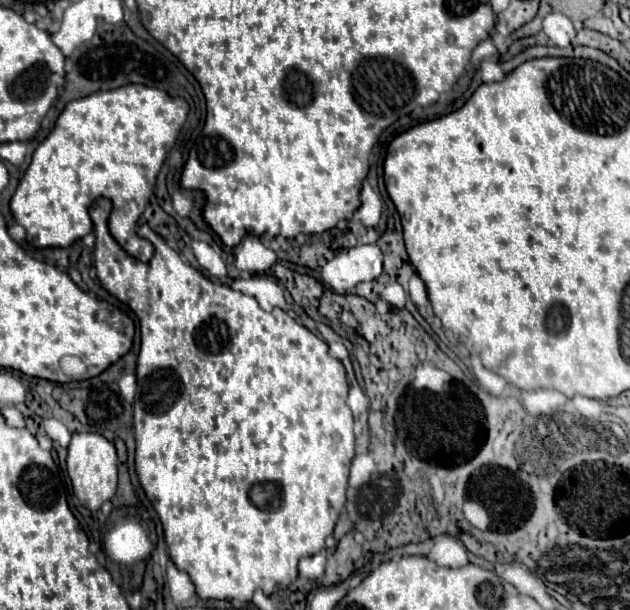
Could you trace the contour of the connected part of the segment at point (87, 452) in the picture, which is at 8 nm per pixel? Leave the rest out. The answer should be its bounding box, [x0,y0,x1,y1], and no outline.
[68,432,118,512]

